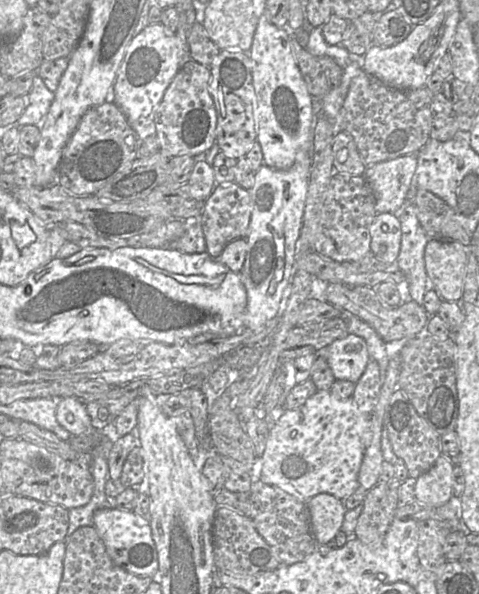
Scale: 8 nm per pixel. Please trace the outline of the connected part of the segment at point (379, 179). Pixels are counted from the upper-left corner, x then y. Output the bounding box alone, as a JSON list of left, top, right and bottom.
[364,154,416,213]

